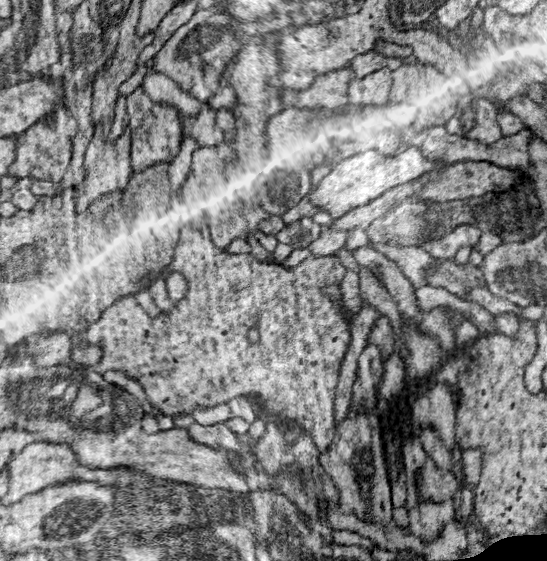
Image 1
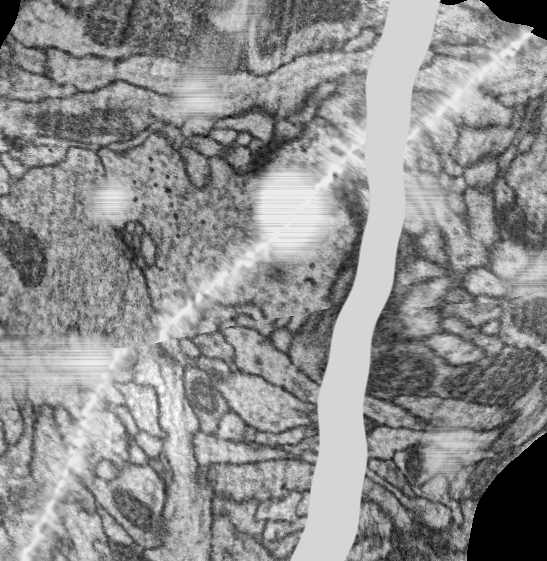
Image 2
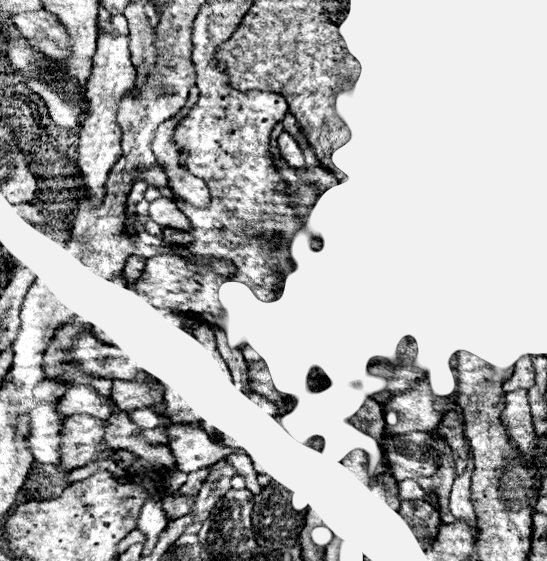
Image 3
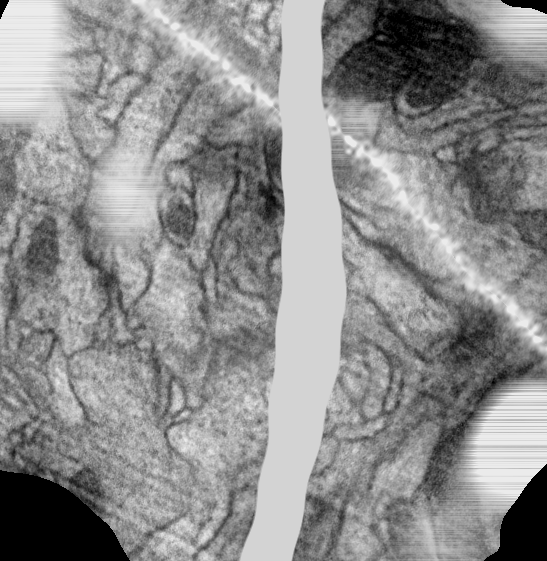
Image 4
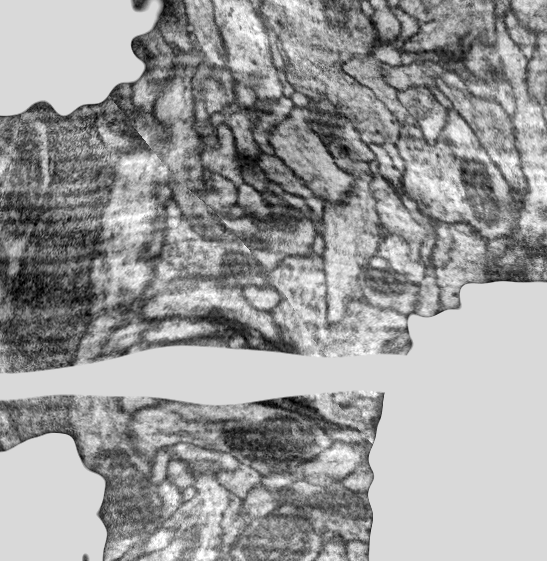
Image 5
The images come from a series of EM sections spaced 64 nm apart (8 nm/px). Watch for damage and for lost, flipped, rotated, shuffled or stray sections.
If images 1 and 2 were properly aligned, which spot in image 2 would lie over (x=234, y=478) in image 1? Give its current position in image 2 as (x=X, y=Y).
(x=224, y=83)

